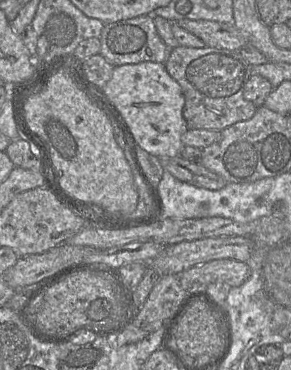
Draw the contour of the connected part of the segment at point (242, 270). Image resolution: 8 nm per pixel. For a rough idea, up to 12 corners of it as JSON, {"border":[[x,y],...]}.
{"border":[[220,259],[177,275],[188,293],[213,282],[232,288],[249,279],[246,262]]}

